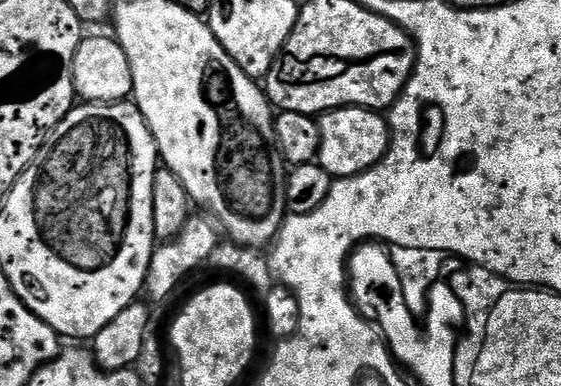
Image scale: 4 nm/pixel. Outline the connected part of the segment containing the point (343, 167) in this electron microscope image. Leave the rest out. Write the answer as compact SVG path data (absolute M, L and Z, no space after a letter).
M341 106L338 110L327 110L318 118L318 127L320 152L316 161L334 180L365 174L385 158L390 148L387 119L379 111L367 110L365 106Z

